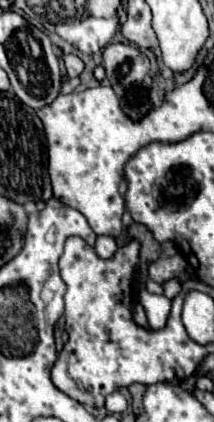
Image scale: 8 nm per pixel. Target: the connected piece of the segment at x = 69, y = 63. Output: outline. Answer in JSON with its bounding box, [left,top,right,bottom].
[63,55,83,77]

